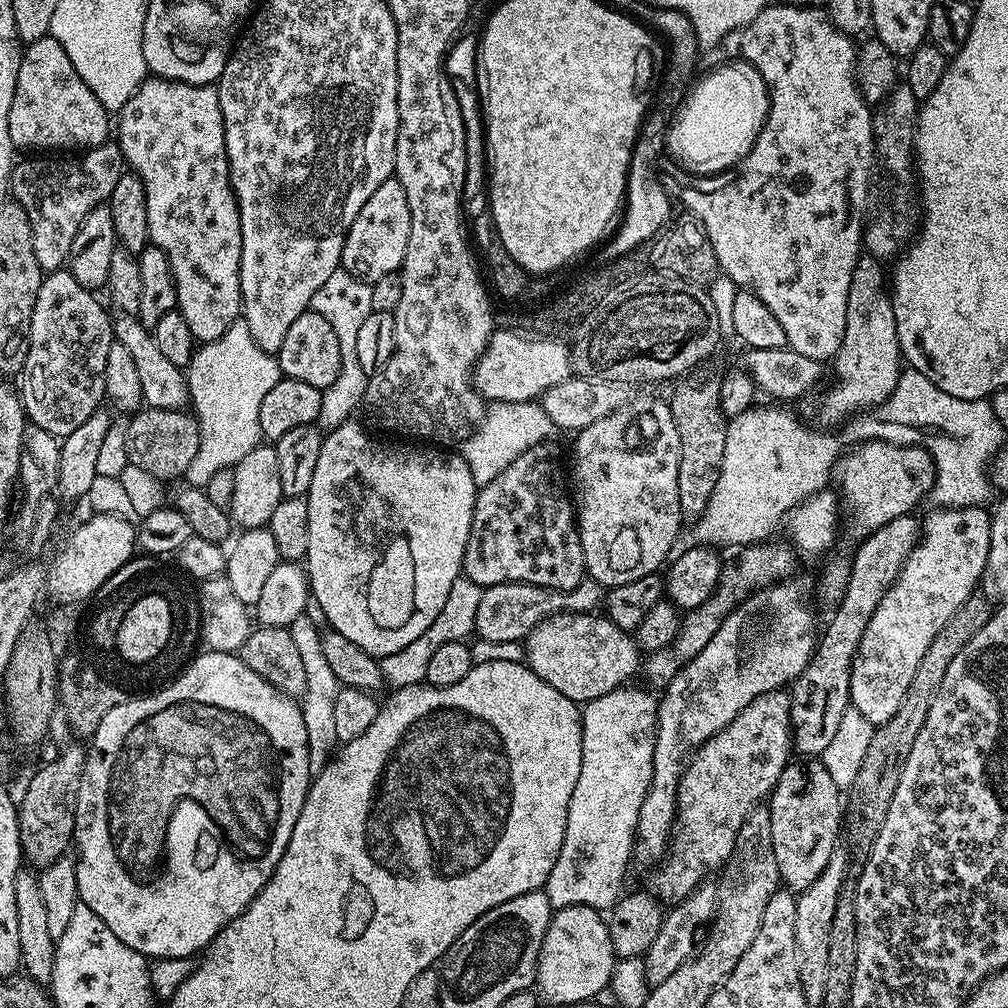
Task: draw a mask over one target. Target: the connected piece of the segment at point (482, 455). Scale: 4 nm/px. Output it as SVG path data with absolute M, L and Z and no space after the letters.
M539 402L493 403L485 411L478 430L469 440L464 441L462 455L470 466L470 474L476 485L483 486L494 482L494 478L498 478L498 474L502 474L502 470L506 470L516 458L526 454L526 450L551 441L552 432L556 431L556 424L550 420L550 414L546 414Z

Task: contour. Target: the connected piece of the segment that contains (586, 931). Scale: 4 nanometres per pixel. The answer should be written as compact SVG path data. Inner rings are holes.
M586 906L558 908L553 911L542 942L534 984L539 995L552 1004L580 1004L583 1000L594 999L603 988L605 991L611 985L617 963L608 921L597 909Z

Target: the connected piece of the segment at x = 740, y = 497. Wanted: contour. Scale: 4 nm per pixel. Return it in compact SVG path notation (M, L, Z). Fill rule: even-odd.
M901 378L895 384L894 390L891 392L890 398L886 402L880 404L874 409L869 409L863 413L856 413L848 421L845 421L843 426L836 431L821 430L807 422L805 422L795 411L787 412L787 407L772 406L776 408L760 408L761 406L753 406L748 408L742 414L731 417L728 421L728 429L726 430L726 454L722 454L722 470L718 474L718 486L714 486L714 494L710 496L710 502L706 502L706 510L701 516L695 517L692 528L692 536L697 545L700 546L721 546L720 544L736 544L735 546L743 545L745 542L764 542L769 539L768 535L775 530L776 527L781 527L782 521L787 517L792 509L796 508L805 500L814 495L815 492L825 491L829 487L830 481L834 476L836 461L844 455L847 440L852 440L853 443L864 443L866 441L880 440L890 442L892 445L914 445L916 447L925 448L931 454L932 462L936 465L936 478L932 484L932 489L929 492L929 499L933 500L935 507L944 508L973 508L985 505L992 491L992 484L988 473L991 460L996 456L997 452L1005 445L1006 433L1002 430L1001 423L994 415L994 410L991 403L984 398L969 398L969 397L954 397L952 394L945 392L944 388L934 385L934 382L923 378Z

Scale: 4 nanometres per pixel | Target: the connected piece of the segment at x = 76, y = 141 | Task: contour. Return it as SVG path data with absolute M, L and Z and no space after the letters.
M52 35L38 38L24 48L22 66L18 66L18 86L14 86L14 102L10 102L10 138L13 149L32 148L28 150L87 150L100 144L109 143L108 120L110 114L94 98L94 90L78 78L74 62L70 62L66 50Z

